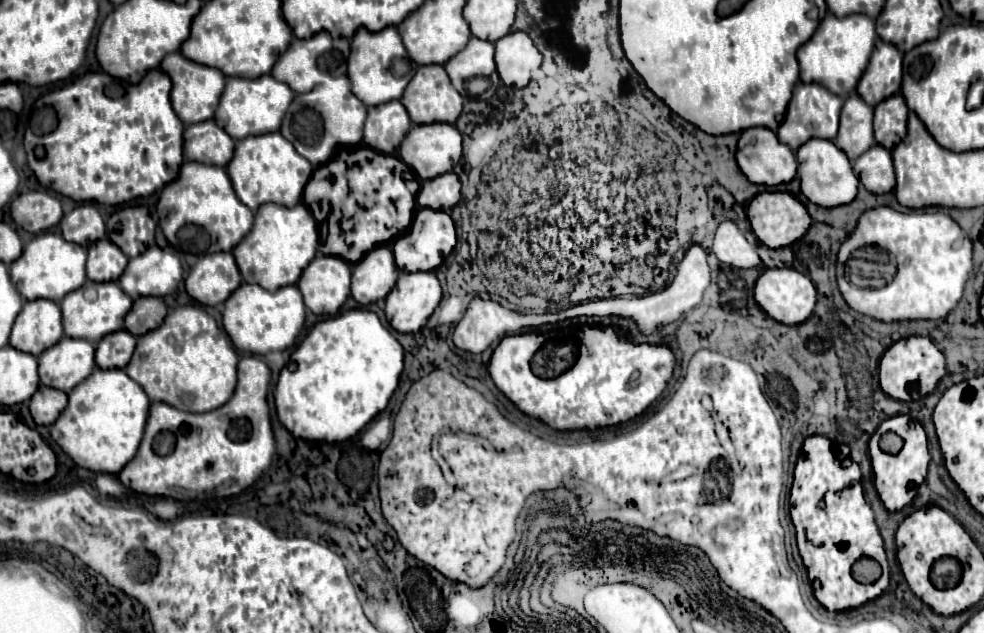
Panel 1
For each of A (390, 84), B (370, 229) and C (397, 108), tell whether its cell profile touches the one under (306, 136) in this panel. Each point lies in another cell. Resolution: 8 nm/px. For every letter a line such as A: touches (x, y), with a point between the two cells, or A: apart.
A: touches (354, 92)
B: touches (337, 152)
C: touches (363, 125)

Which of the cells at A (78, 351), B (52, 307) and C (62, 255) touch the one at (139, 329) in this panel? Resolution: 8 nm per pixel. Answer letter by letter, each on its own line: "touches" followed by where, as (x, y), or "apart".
A: apart
B: apart
C: apart

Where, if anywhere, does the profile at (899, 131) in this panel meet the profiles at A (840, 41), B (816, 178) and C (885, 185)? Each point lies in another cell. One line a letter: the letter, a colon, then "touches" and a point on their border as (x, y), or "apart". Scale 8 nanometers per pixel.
A: apart
B: apart
C: touches (882, 146)

